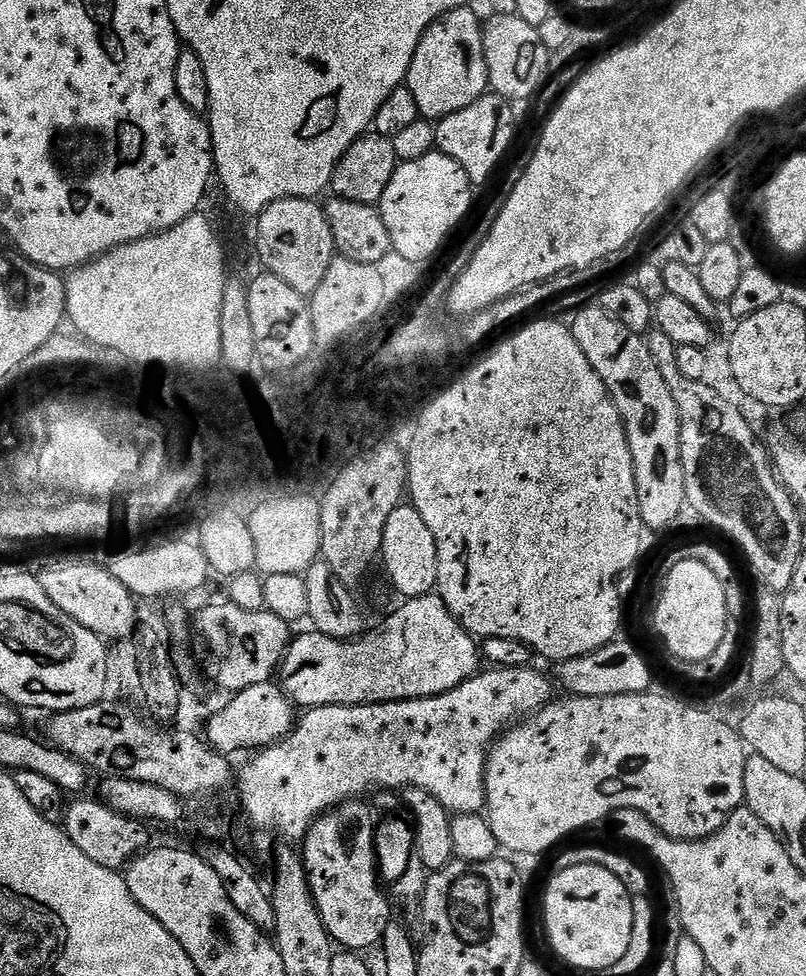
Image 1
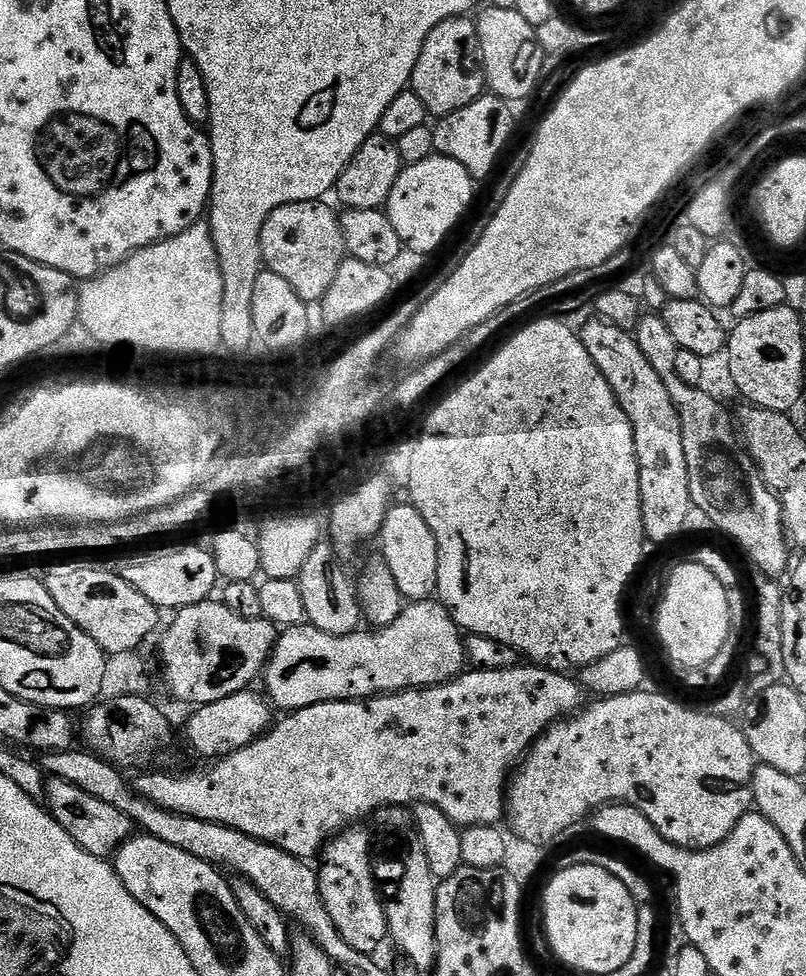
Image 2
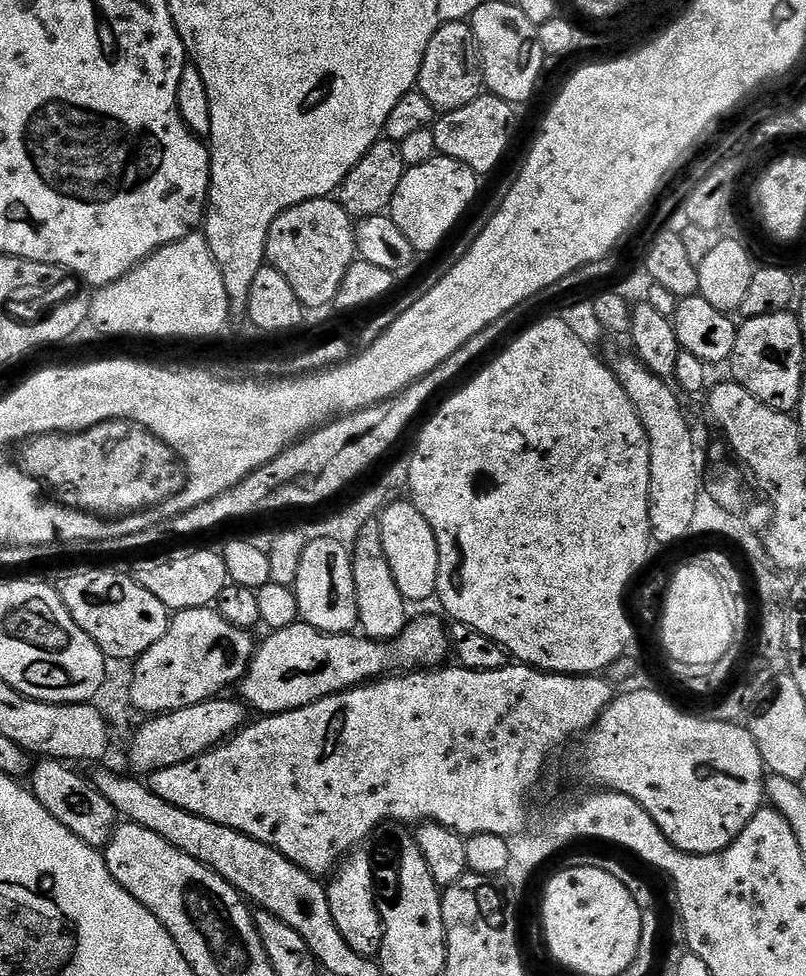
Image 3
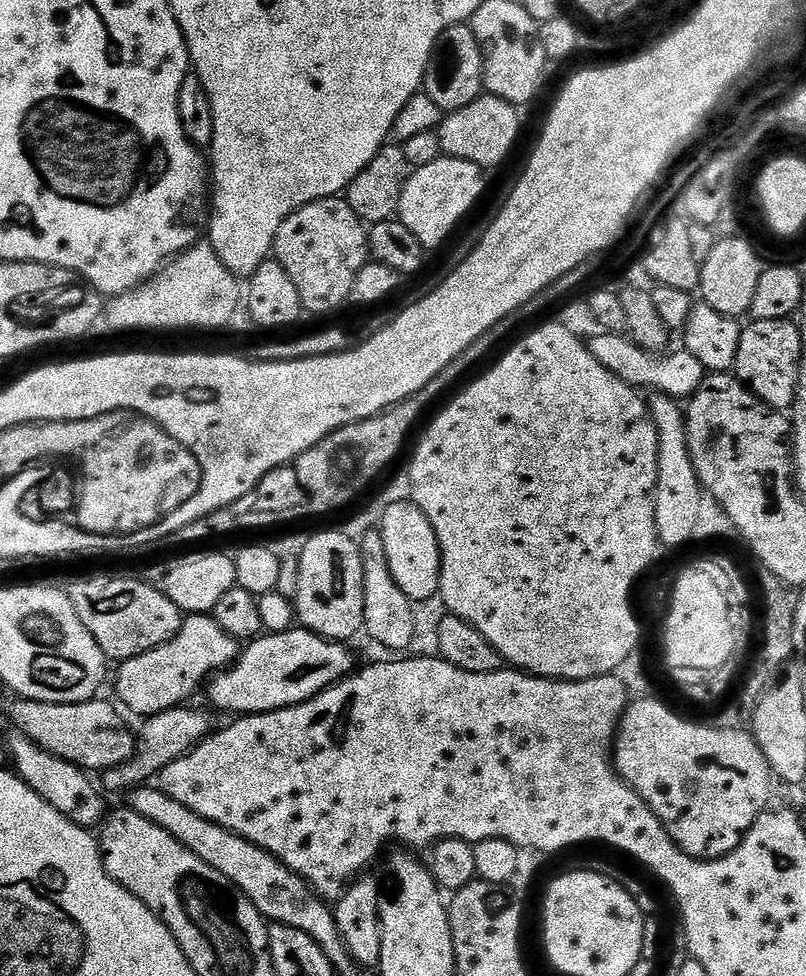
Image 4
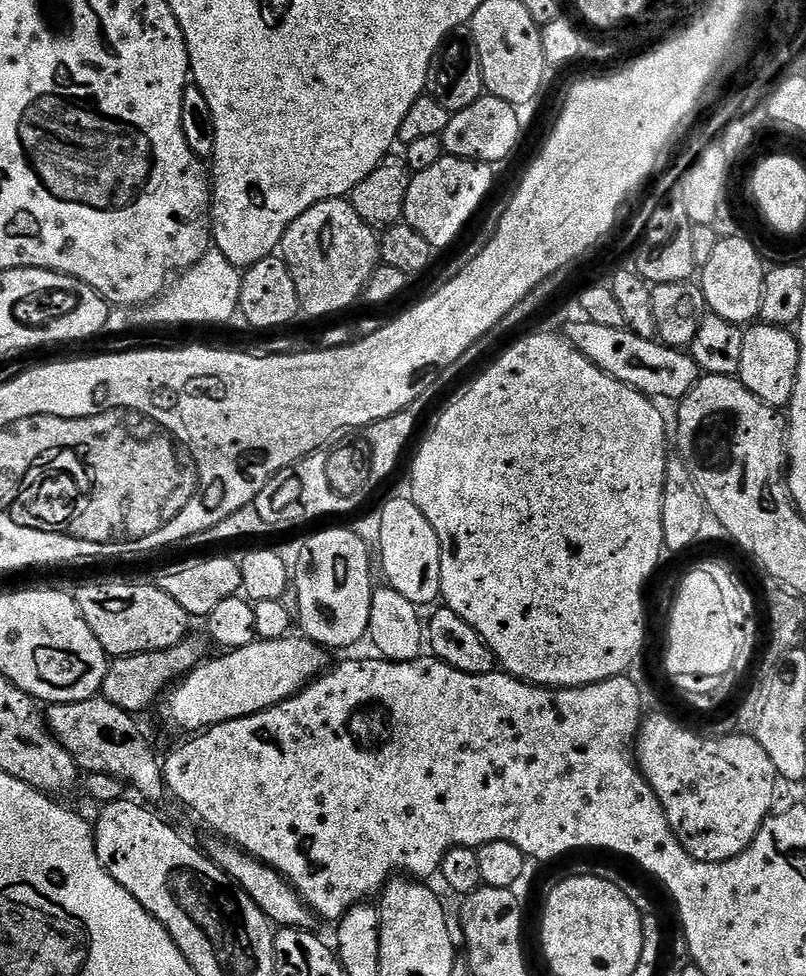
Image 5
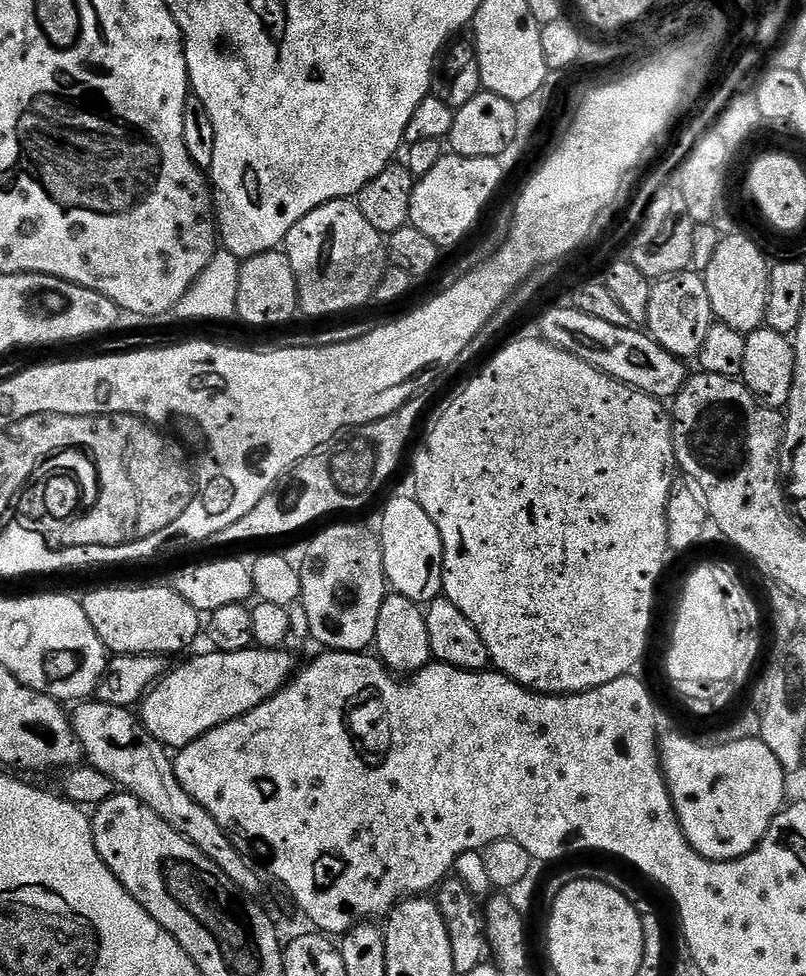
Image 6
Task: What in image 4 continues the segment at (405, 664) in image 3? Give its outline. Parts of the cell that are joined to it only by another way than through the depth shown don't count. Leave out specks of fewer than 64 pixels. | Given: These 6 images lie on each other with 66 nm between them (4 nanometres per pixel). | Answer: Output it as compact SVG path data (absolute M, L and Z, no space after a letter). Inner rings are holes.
M294 626L285 632L261 634L241 651L231 666L211 677L206 688L208 700L218 711L236 712L232 714L240 716L257 716L259 712L273 712L301 704L352 675L354 665L352 665L352 652L348 647L347 643L328 640L303 626Z

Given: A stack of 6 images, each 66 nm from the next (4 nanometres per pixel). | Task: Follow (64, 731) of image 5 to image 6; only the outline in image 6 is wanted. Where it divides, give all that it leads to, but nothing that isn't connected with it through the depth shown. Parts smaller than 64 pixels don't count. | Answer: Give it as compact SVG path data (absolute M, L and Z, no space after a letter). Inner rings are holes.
M92 698L87 702L80 702L75 705L76 709L71 709L70 719L72 722L72 733L76 735L77 742L80 743L80 750L83 759L91 767L96 768L106 778L110 778L127 795L138 798L166 826L178 830L182 838L186 838L206 858L215 862L223 872L240 887L245 894L256 894L260 888L260 876L248 865L248 860L240 856L240 852L235 848L233 837L224 833L222 826L210 818L210 814L182 786L176 777L176 765L169 749L159 744L140 723L140 717L132 708L122 706L110 706L102 703L101 700Z

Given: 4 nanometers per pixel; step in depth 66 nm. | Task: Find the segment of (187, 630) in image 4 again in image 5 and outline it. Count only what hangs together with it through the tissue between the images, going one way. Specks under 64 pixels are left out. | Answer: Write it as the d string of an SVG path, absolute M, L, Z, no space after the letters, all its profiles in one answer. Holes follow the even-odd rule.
M185 638L178 646L170 646L157 652L143 652L133 656L122 656L113 659L106 670L106 678L102 689L103 699L114 702L122 710L140 714L143 708L148 708L161 699L162 693L173 684L184 679L197 664L201 663L200 648Z

